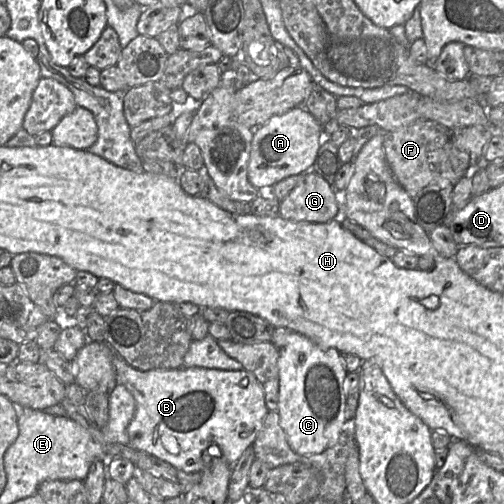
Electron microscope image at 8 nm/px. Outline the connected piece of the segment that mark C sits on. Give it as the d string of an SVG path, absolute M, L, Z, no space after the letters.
M290 332L287 343L279 349L278 370L277 413L292 450L301 456L311 456L336 445L347 423L344 380L348 372L341 353L335 348L324 349L300 333Z

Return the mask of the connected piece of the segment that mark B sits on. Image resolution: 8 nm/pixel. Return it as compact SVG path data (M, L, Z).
M118 355L114 356L113 366L117 384L124 385L136 402L134 417L127 428L129 445L185 473L203 470L203 454L208 448L210 456L222 456L233 466L246 449L252 447L269 413L262 385L246 370L140 371Z

